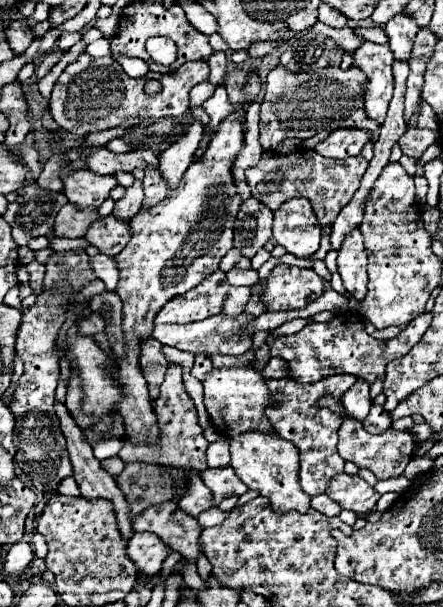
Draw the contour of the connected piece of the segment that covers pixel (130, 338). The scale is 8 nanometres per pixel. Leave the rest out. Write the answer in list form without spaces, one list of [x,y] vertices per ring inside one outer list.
[[[253,70],[247,74],[247,82],[243,86],[243,96],[245,100],[237,106],[237,110],[233,114],[229,114],[217,128],[215,136],[211,138],[209,148],[205,150],[203,158],[193,162],[187,172],[183,174],[181,182],[177,188],[173,188],[169,192],[169,198],[165,198],[165,202],[149,208],[149,210],[141,210],[139,214],[133,216],[131,220],[131,240],[129,244],[117,254],[117,262],[121,268],[121,278],[117,284],[117,294],[123,300],[123,318],[125,318],[125,344],[127,344],[127,356],[119,358],[121,364],[121,382],[125,386],[125,400],[121,400],[119,406],[119,414],[123,416],[125,422],[125,436],[131,444],[149,444],[149,446],[157,446],[161,440],[161,428],[159,428],[159,420],[157,414],[153,410],[153,402],[149,398],[149,390],[147,390],[147,382],[139,370],[139,346],[137,342],[141,338],[151,336],[153,332],[153,318],[157,314],[157,310],[161,310],[161,306],[165,302],[169,302],[169,298],[177,296],[177,294],[185,294],[187,290],[191,290],[193,286],[197,286],[203,278],[207,278],[213,270],[217,270],[221,258],[227,254],[227,250],[233,246],[233,222],[237,216],[237,210],[241,206],[241,196],[237,192],[237,184],[233,180],[233,162],[237,158],[237,154],[241,152],[241,148],[245,146],[245,134],[243,134],[243,120],[247,114],[249,104],[257,98],[261,90],[261,80],[259,74]]]

